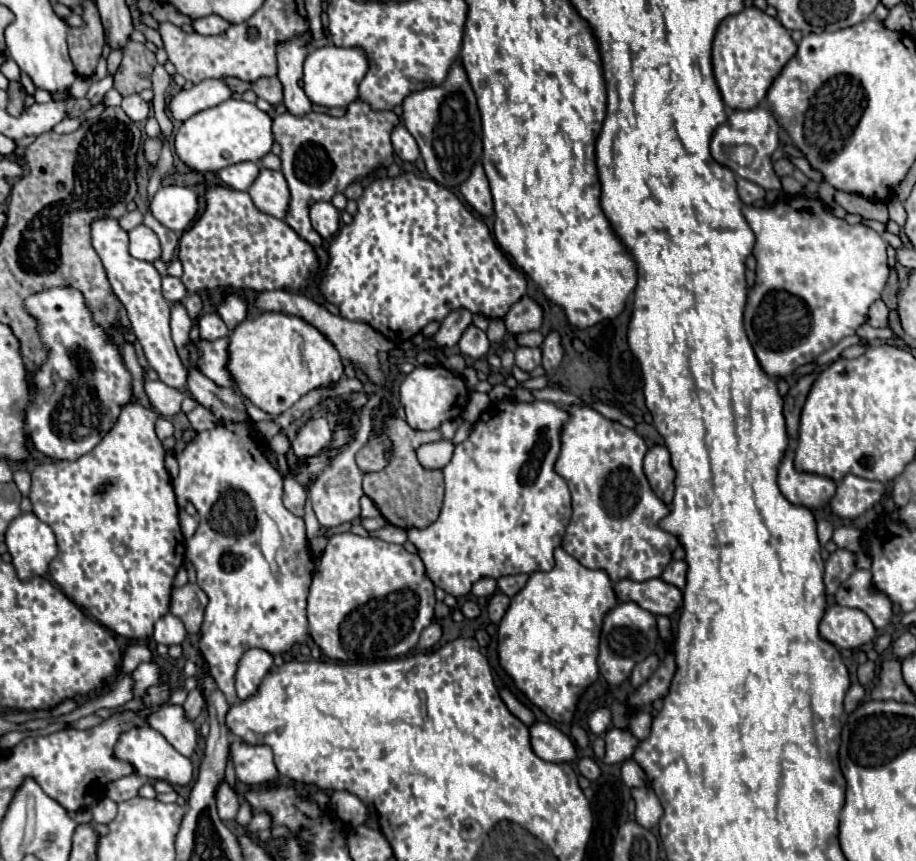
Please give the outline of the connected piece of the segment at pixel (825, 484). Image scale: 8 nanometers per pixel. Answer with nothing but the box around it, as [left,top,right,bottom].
[777,450,835,508]

